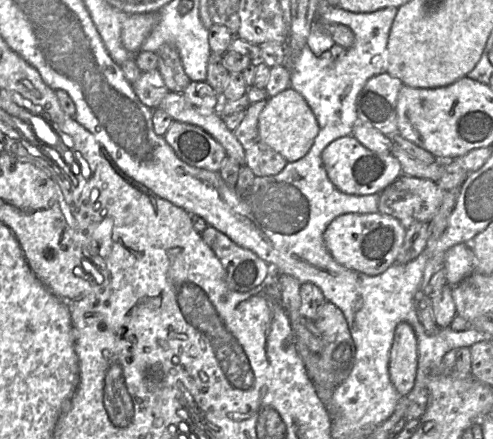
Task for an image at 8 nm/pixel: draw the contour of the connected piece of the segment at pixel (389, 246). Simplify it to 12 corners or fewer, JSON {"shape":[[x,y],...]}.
{"shape":[[379,212],[332,220],[337,263],[375,276],[395,263],[406,229]]}

